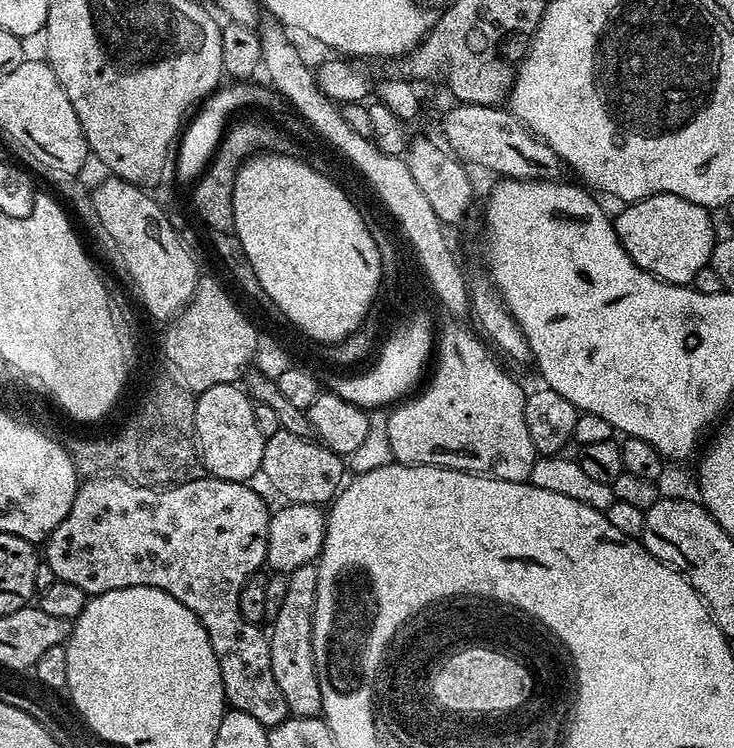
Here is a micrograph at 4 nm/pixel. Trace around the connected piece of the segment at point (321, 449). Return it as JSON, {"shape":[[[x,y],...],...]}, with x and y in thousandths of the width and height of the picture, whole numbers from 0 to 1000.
{"shape":[[[381,576],[379,580],[364,584],[357,602],[357,623],[353,628],[356,638],[365,640],[365,647],[394,674],[428,674],[432,676],[451,675],[456,662],[463,656],[471,642],[471,615],[459,604],[451,604],[443,594],[429,587],[406,580]]]}

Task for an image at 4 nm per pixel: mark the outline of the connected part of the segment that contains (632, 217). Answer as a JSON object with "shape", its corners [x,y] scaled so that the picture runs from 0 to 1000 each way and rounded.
{"shape":[[[891,259],[886,265],[860,269],[845,285],[838,285],[839,311],[858,345],[875,361],[891,366],[899,374],[914,380],[941,381],[951,361],[966,357],[970,346],[970,332],[978,320],[978,311],[970,306],[971,285],[946,270],[935,270],[935,265],[924,265],[924,259]]]}

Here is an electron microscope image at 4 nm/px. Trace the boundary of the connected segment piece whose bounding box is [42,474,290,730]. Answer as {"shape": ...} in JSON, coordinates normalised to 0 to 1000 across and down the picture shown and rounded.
{"shape":[[[157,634],[131,635],[116,640],[105,651],[104,664],[95,676],[95,687],[90,687],[90,693],[84,693],[84,698],[79,698],[76,707],[59,723],[57,749],[71,763],[75,774],[84,778],[101,778],[101,783],[112,783],[112,789],[121,794],[172,789],[177,783],[204,783],[232,794],[232,799],[243,799],[243,805],[248,805],[248,810],[253,810],[253,816],[263,818],[270,826],[270,832],[275,832],[275,837],[286,853],[286,864],[292,864],[292,880],[297,880],[297,896],[302,901],[302,917],[309,945],[330,955],[341,955],[341,960],[346,960],[346,965],[351,965],[357,972],[368,976],[392,961],[395,953],[390,944],[390,932],[384,929],[384,922],[379,922],[379,910],[373,906],[373,896],[368,896],[368,864],[361,841],[356,836],[335,832],[335,826],[330,826],[330,816],[324,810],[330,783],[342,770],[350,769],[362,754],[362,719],[365,718],[368,679],[360,675],[358,666],[346,654],[338,651],[343,650],[337,646],[326,647],[312,642],[300,642],[296,636],[282,634],[274,635],[268,640],[256,642],[249,647],[237,647],[233,651],[185,648],[174,640],[169,640],[168,636]]]}

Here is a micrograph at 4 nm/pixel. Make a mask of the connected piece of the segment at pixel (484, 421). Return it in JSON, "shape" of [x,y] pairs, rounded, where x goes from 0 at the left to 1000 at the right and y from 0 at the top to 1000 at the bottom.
{"shape":[[[616,432],[621,433],[610,433],[605,440],[602,440],[602,437],[598,440],[597,453],[593,456],[591,464],[591,485],[587,488],[586,501],[582,504],[580,512],[571,523],[557,528],[549,537],[541,539],[538,544],[527,552],[534,614],[542,620],[590,620],[591,623],[617,626],[619,628],[629,628],[631,631],[653,631],[657,636],[677,636],[681,642],[693,642],[695,644],[706,644],[707,642],[718,643],[722,628],[728,623],[730,614],[733,614],[733,606],[728,591],[722,591],[722,575],[717,575],[717,548],[714,547],[715,520],[708,520],[707,511],[703,509],[695,499],[685,497],[685,495],[681,493],[683,483],[672,475],[666,461],[661,459],[642,437],[639,437],[640,440],[631,439],[631,436],[627,434],[631,432]]]}

